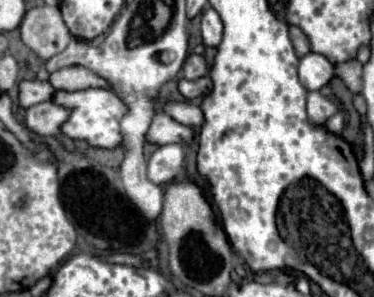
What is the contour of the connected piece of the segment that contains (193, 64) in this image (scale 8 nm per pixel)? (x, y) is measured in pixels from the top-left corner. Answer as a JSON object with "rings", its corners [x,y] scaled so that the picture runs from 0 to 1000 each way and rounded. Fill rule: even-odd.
{"rings":[[[508,182],[508,189],[497,195],[497,215],[487,222],[487,242],[492,242],[492,263],[497,263],[497,269],[529,269],[529,263],[540,263],[545,249],[556,249],[556,222],[551,222],[545,189],[535,189],[535,182]]]}

